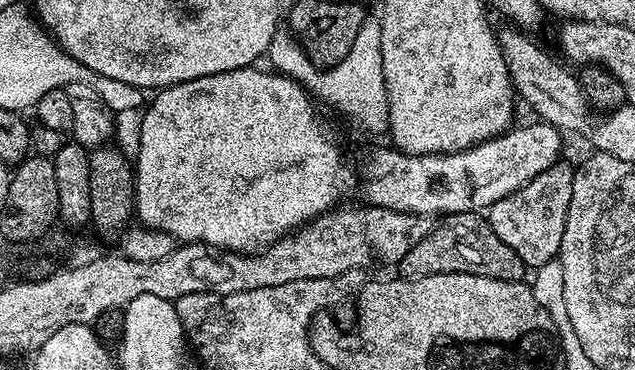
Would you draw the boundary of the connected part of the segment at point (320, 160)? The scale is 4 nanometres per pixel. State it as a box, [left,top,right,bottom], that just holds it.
[133,66,356,254]

